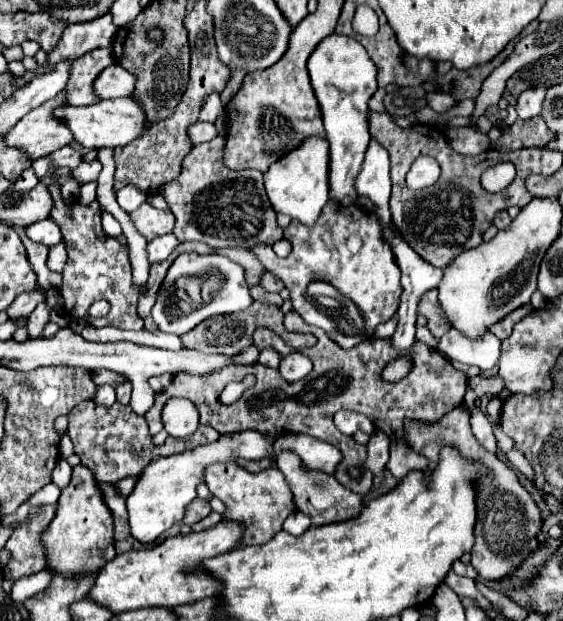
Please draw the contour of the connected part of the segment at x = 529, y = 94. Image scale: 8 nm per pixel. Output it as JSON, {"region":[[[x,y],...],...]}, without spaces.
{"region":[[[539,86],[539,88],[529,88],[527,92],[519,94],[517,98],[517,114],[521,120],[529,120],[529,118],[535,118],[541,114],[543,110],[543,96],[545,96],[545,90]]]}

